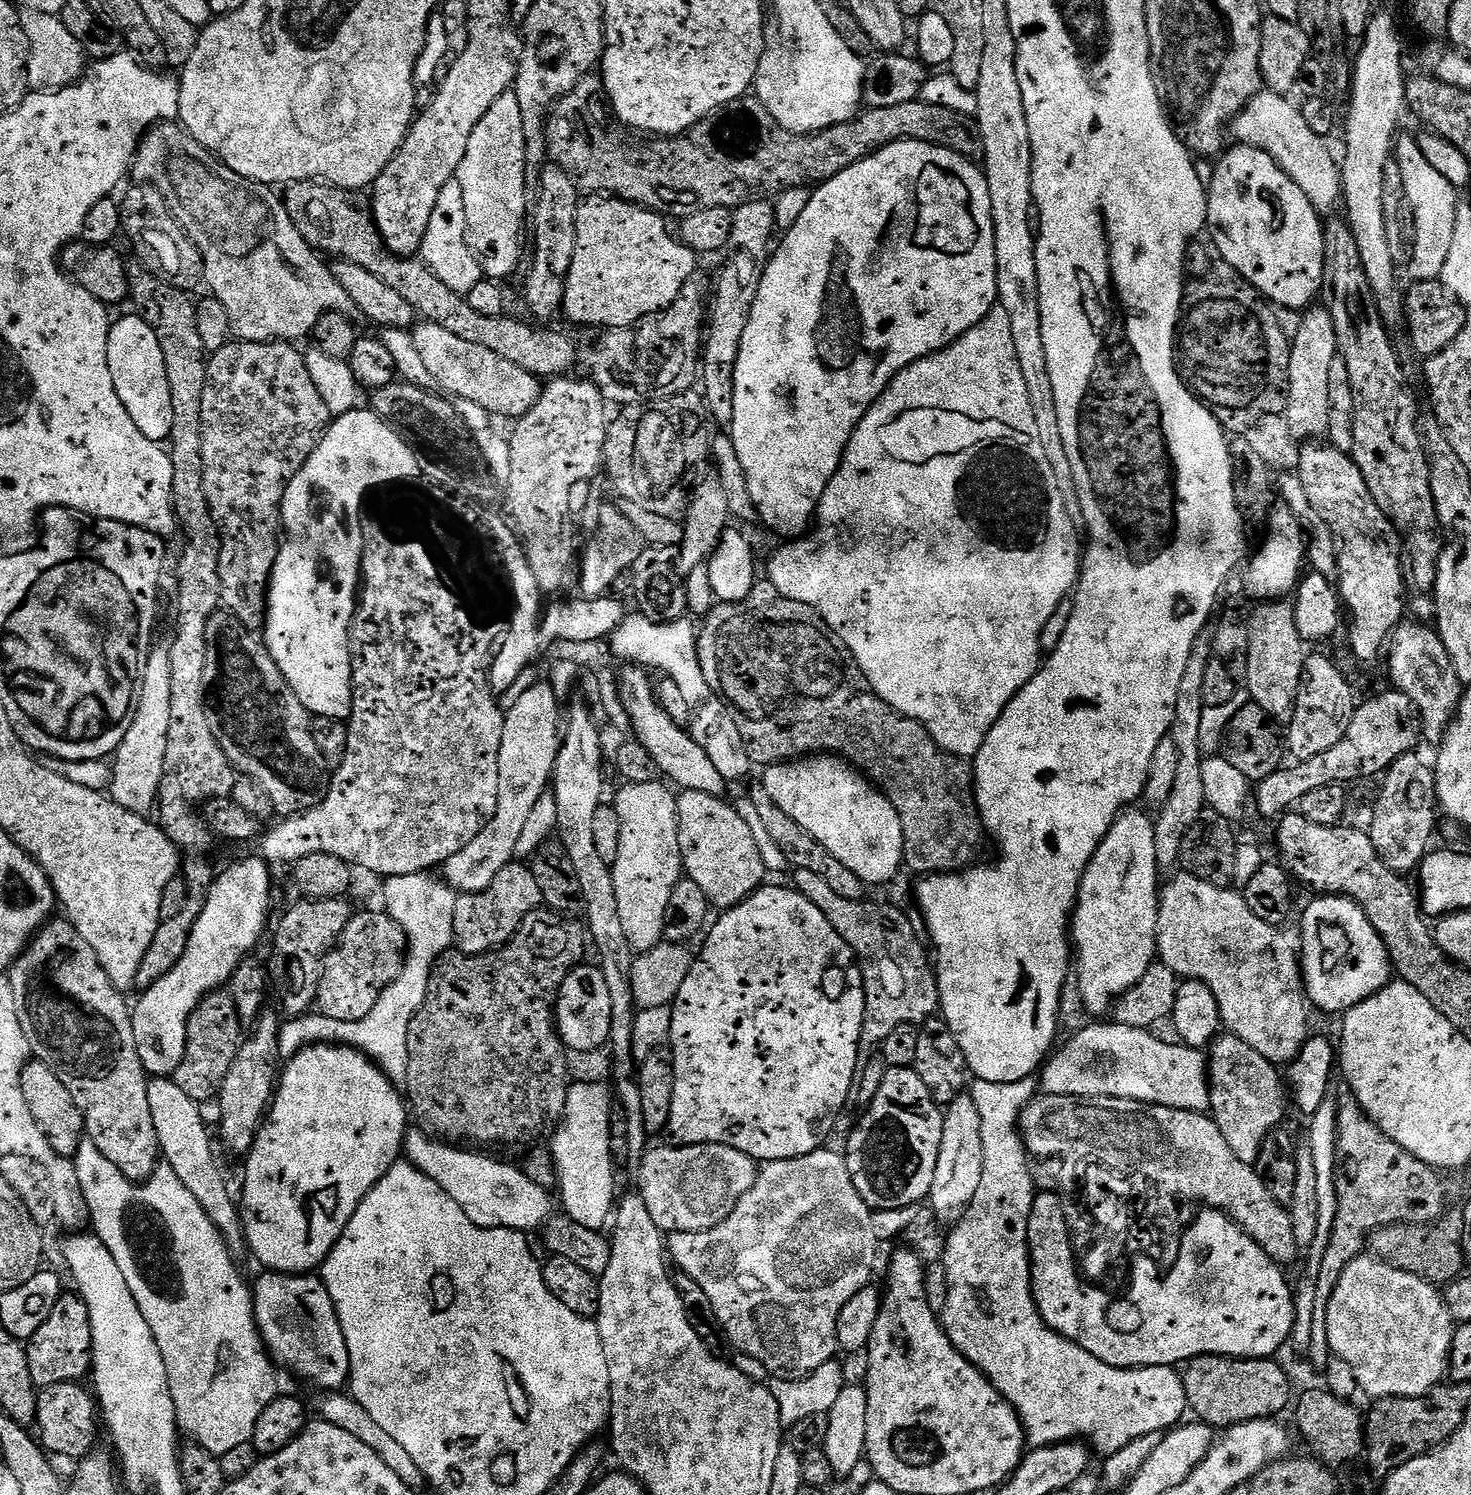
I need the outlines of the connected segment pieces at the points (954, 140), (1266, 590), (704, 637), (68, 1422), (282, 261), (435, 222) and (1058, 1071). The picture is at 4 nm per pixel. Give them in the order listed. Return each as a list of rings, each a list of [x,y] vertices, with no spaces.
[[[589,74],[556,101],[546,121],[548,155],[551,163],[569,172],[577,188],[584,194],[619,196],[631,204],[643,204],[653,210],[663,209],[663,204],[677,204],[683,210],[698,208],[731,208],[733,210],[757,198],[776,198],[790,188],[803,188],[834,178],[842,170],[854,166],[862,158],[899,140],[917,140],[957,152],[976,162],[983,157],[982,130],[975,116],[946,110],[941,104],[925,100],[902,102],[902,106],[882,106],[861,111],[852,120],[830,126],[821,132],[791,132],[786,130],[766,110],[755,95],[741,96],[739,100],[722,106],[705,120],[695,124],[679,136],[648,138],[643,144],[635,131],[629,130],[616,119],[604,91],[604,81],[599,75]]]
[[[1273,507],[1267,521],[1268,537],[1260,548],[1260,553],[1252,560],[1248,568],[1248,577],[1244,580],[1244,592],[1253,602],[1283,601],[1297,591],[1305,575],[1306,537],[1295,514],[1288,507]]]
[[[771,582],[757,583],[756,589],[743,602],[738,604],[717,603],[712,612],[703,617],[702,627],[698,632],[696,644],[698,658],[702,666],[702,674],[706,674],[706,682],[727,702],[735,713],[738,730],[742,730],[748,742],[748,756],[753,765],[767,766],[782,764],[785,760],[794,760],[813,754],[831,754],[848,761],[853,768],[864,773],[877,788],[881,789],[884,797],[898,810],[898,818],[902,818],[902,834],[904,835],[904,864],[912,872],[919,874],[943,874],[958,872],[975,865],[981,859],[980,851],[986,844],[986,829],[980,821],[980,811],[976,805],[976,773],[973,765],[965,757],[949,756],[934,742],[934,738],[914,718],[906,718],[898,710],[894,710],[870,686],[864,671],[858,666],[852,651],[844,645],[844,639],[839,636],[827,622],[810,606],[802,602],[794,602],[779,592]]]
[[[62,1382],[58,1386],[39,1389],[36,1398],[35,1435],[40,1447],[53,1457],[65,1456],[71,1462],[79,1461],[97,1447],[96,1422],[98,1426],[97,1398],[80,1382]]]
[[[161,122],[153,124],[144,133],[140,146],[136,150],[136,159],[132,162],[130,176],[131,179],[134,178],[133,181],[151,184],[152,187],[157,188],[168,199],[168,208],[180,224],[181,230],[191,238],[194,246],[198,246],[198,250],[202,254],[202,262],[204,263],[203,283],[206,285],[206,288],[208,284],[209,290],[207,291],[213,297],[216,297],[218,302],[226,308],[226,314],[229,315],[229,322],[231,324],[231,331],[239,339],[249,340],[250,342],[300,342],[296,340],[302,339],[307,332],[309,335],[315,329],[318,318],[322,318],[322,314],[341,312],[344,316],[352,316],[356,312],[356,303],[350,298],[350,294],[346,294],[346,290],[342,290],[338,278],[334,278],[331,267],[327,263],[323,264],[325,261],[322,259],[321,253],[317,252],[315,248],[311,248],[306,242],[306,238],[302,238],[298,226],[294,226],[294,222],[286,210],[283,199],[279,195],[275,196],[272,193],[275,191],[269,185],[259,184],[250,178],[242,178],[242,174],[234,174],[234,170],[230,170],[230,166],[226,166],[212,152],[206,151],[179,123]]]
[[[454,179],[446,182],[446,186],[442,186],[442,194],[438,194],[438,203],[434,205],[420,256],[428,268],[438,275],[450,290],[463,296],[466,296],[484,278],[477,259],[464,240],[465,234],[466,205],[462,199],[462,186]]]
[[[1092,1022],[1089,1028],[1084,1028],[1081,1032],[1076,1032],[1072,1036],[1072,1041],[1055,1054],[1049,1055],[1046,1063],[1043,1065],[1042,1071],[1038,1076],[1038,1084],[1045,1096],[1113,1096],[1114,1098],[1126,1098],[1127,1100],[1137,1100],[1138,1102],[1146,1102],[1147,1104],[1157,1104],[1158,1106],[1170,1106],[1178,1110],[1190,1110],[1191,1112],[1209,1111],[1208,1103],[1210,1102],[1210,1094],[1208,1093],[1208,1057],[1199,1048],[1190,1048],[1183,1042],[1175,1042],[1176,1044],[1167,1044],[1146,1028],[1131,1028],[1130,1026],[1122,1026],[1115,1022],[1109,1024],[1100,1024],[1104,1022]]]

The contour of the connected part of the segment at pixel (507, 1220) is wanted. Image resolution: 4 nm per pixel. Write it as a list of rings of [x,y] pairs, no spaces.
[[[410,1130],[404,1136],[403,1155],[406,1157],[407,1163],[413,1164],[422,1174],[426,1174],[426,1178],[438,1182],[438,1186],[442,1186],[442,1190],[446,1190],[446,1194],[450,1194],[450,1198],[454,1198],[454,1202],[458,1202],[458,1206],[462,1206],[462,1214],[466,1214],[466,1218],[470,1218],[470,1222],[474,1222],[474,1226],[479,1228],[513,1228],[515,1232],[525,1234],[531,1233],[531,1228],[543,1229],[554,1215],[552,1200],[548,1197],[550,1195],[549,1189],[538,1186],[538,1182],[530,1179],[523,1167],[515,1168],[514,1165],[507,1164],[504,1160],[483,1156],[480,1153],[483,1151],[467,1152],[464,1148],[467,1147],[453,1146],[439,1138],[429,1136],[427,1132]]]

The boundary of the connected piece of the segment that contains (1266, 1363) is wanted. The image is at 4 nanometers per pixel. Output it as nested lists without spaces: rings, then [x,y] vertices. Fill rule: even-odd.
[[[1220,1355],[1196,1356],[1187,1363],[1182,1375],[1191,1415],[1196,1415],[1193,1417],[1199,1423],[1213,1430],[1279,1417],[1279,1412],[1286,1411],[1292,1400],[1293,1377],[1269,1357],[1242,1359]]]

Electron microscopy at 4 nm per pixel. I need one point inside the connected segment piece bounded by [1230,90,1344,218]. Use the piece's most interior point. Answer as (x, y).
(1270, 123)

